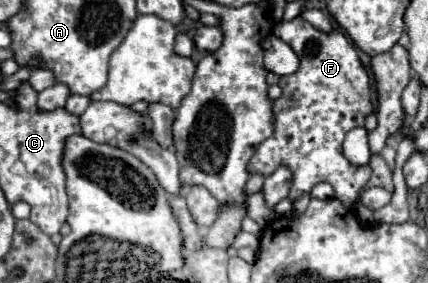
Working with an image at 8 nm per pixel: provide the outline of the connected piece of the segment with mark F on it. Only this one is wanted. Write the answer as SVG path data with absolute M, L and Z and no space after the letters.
M298 16L290 22L280 22L274 34L290 44L298 54L300 66L294 74L278 80L282 96L272 102L274 132L250 158L248 172L268 176L278 166L286 166L292 172L290 202L308 194L314 184L328 182L344 206L354 206L372 170L370 166L354 168L342 154L342 142L352 128L364 126L366 116L374 112L368 70L362 66L354 44L336 28L322 32Z

